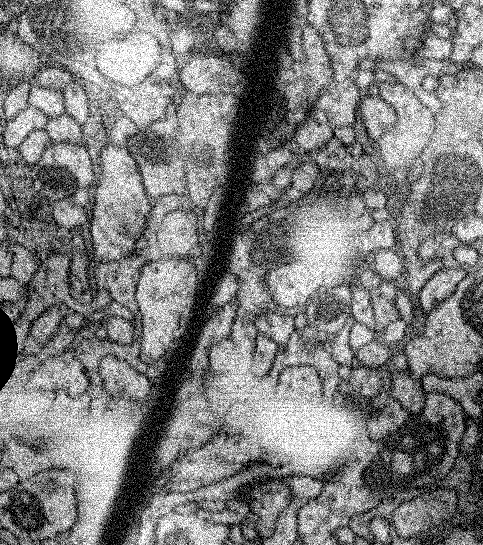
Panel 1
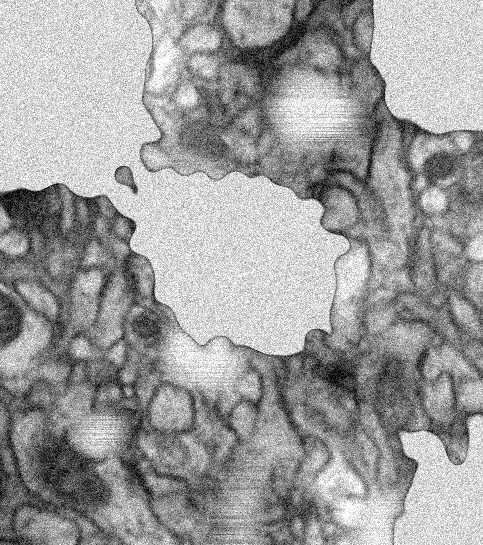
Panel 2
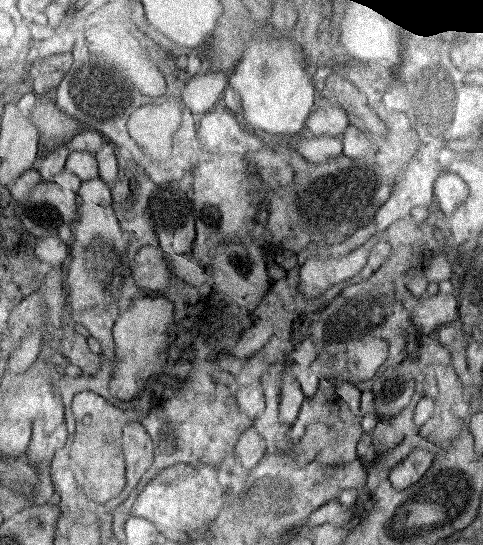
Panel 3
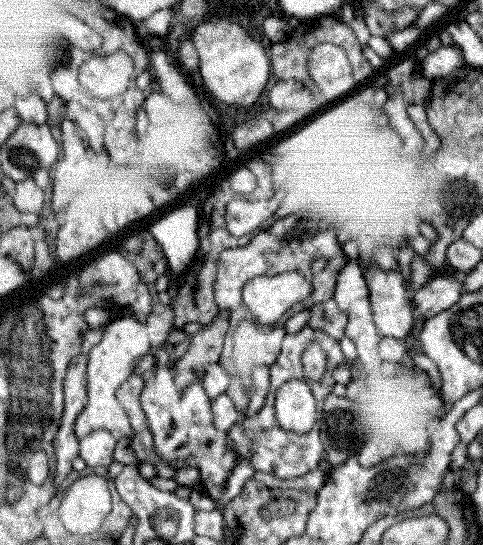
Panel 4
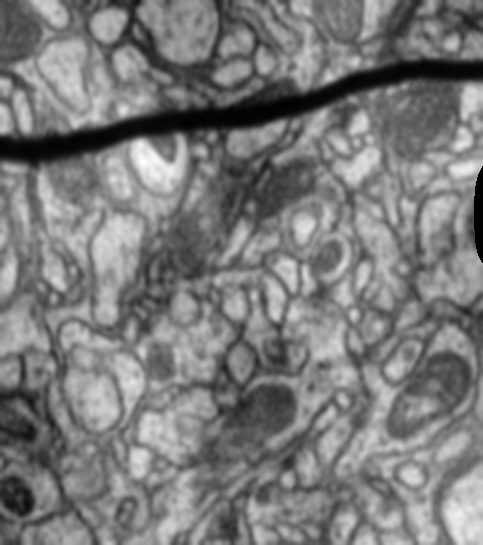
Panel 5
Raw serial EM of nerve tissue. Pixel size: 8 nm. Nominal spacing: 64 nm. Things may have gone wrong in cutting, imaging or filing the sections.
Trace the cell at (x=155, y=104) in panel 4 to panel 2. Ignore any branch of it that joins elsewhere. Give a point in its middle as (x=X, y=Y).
(x=324, y=55)

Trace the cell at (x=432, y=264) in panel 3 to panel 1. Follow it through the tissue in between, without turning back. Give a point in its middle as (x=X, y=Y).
(x=374, y=200)

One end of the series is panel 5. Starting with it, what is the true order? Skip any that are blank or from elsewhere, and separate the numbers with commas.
5, 3, 1, 2, 4

